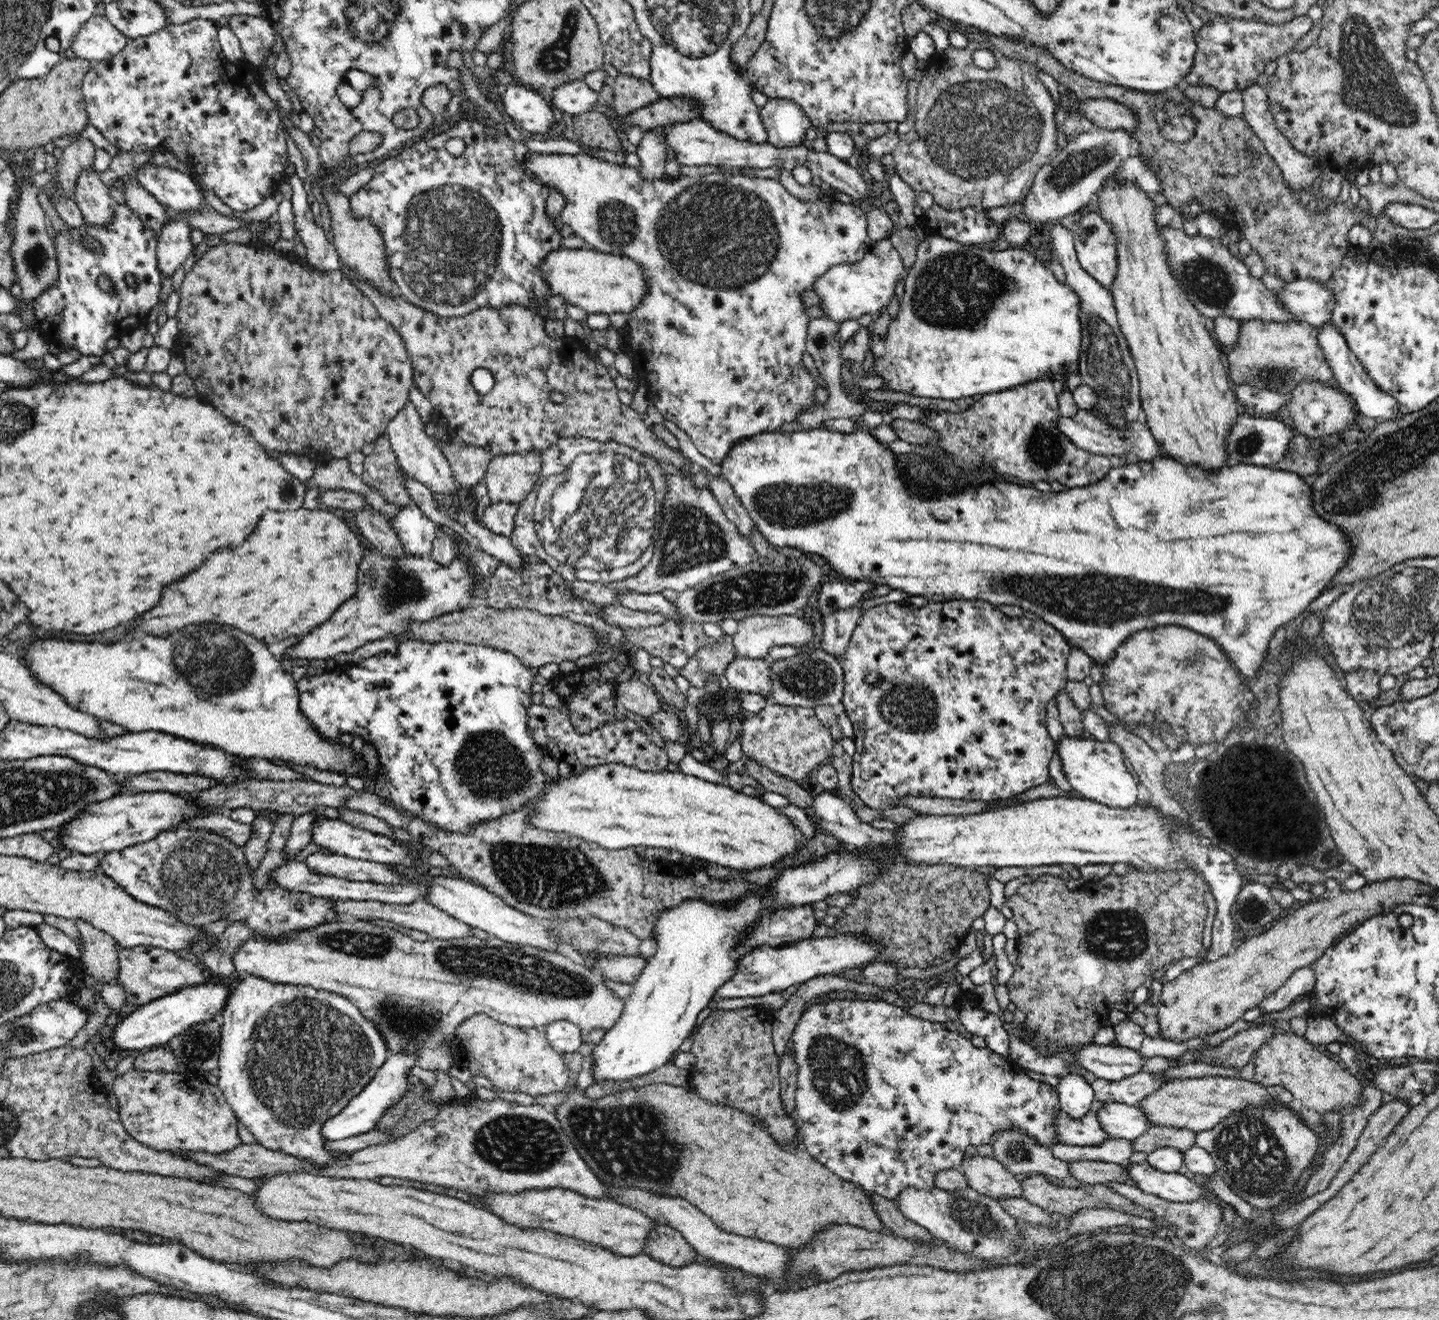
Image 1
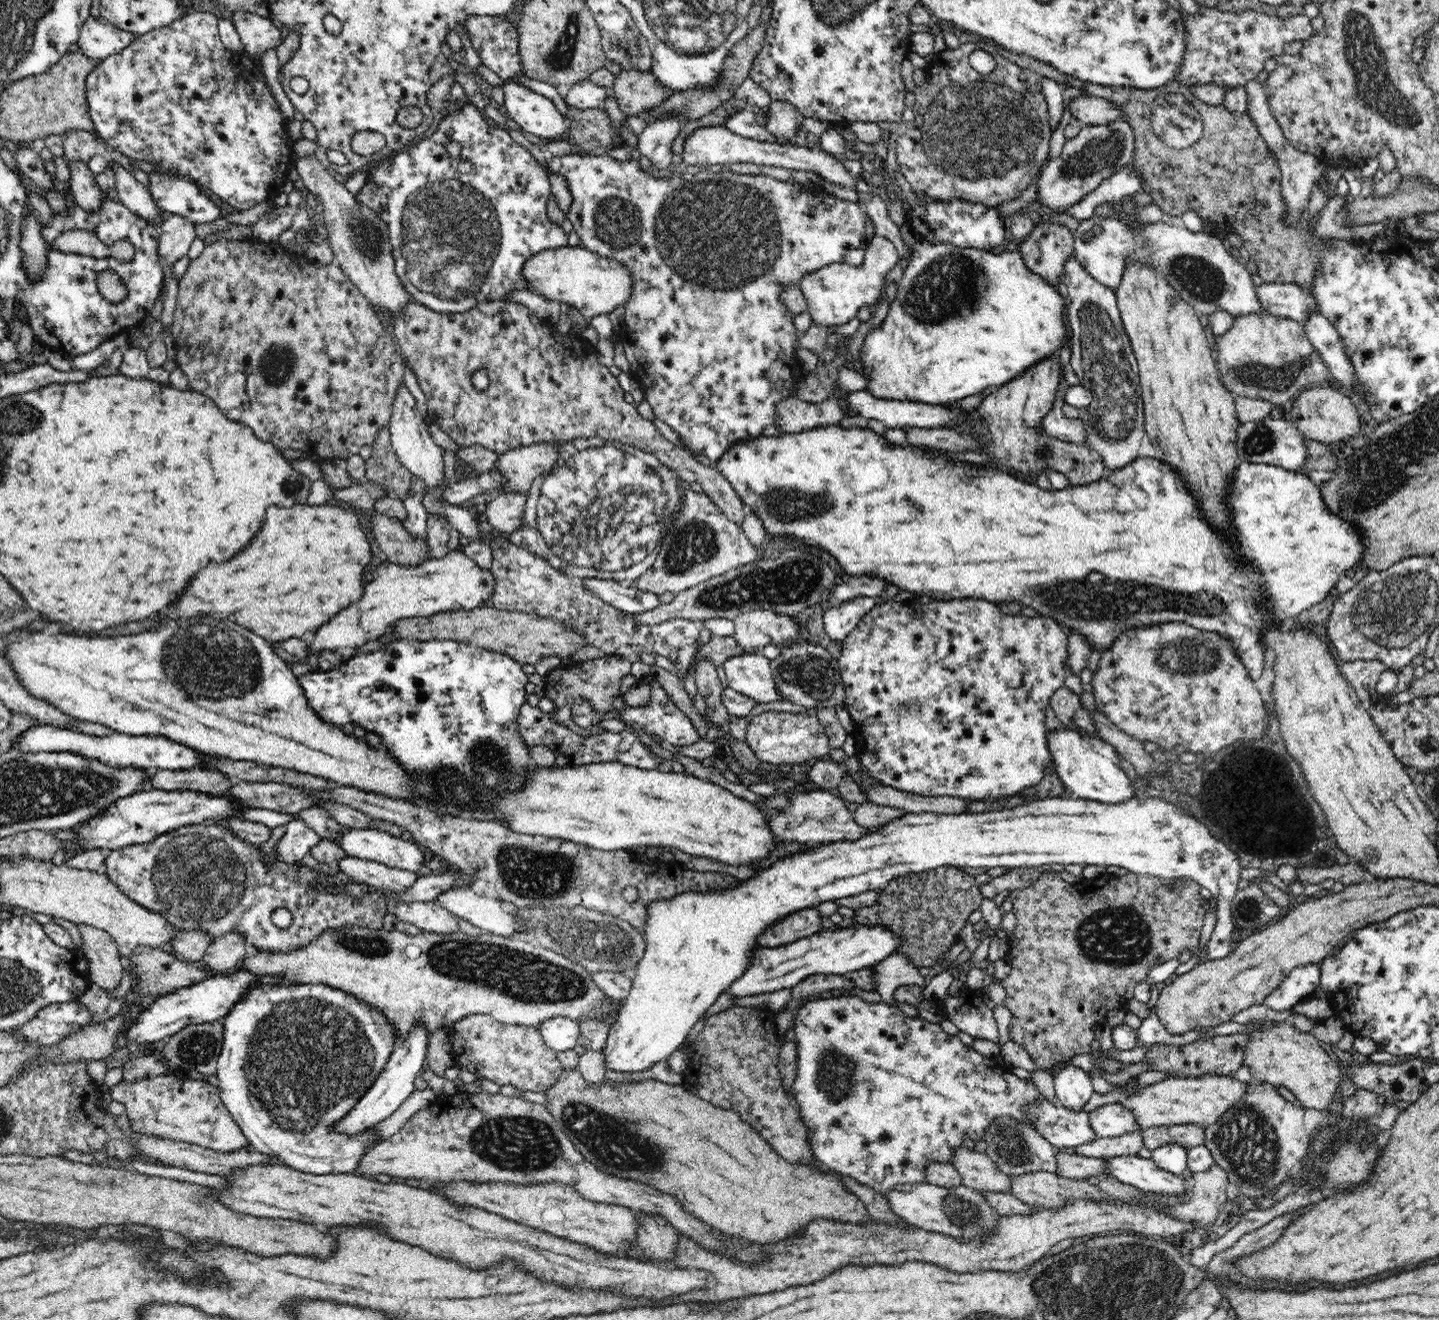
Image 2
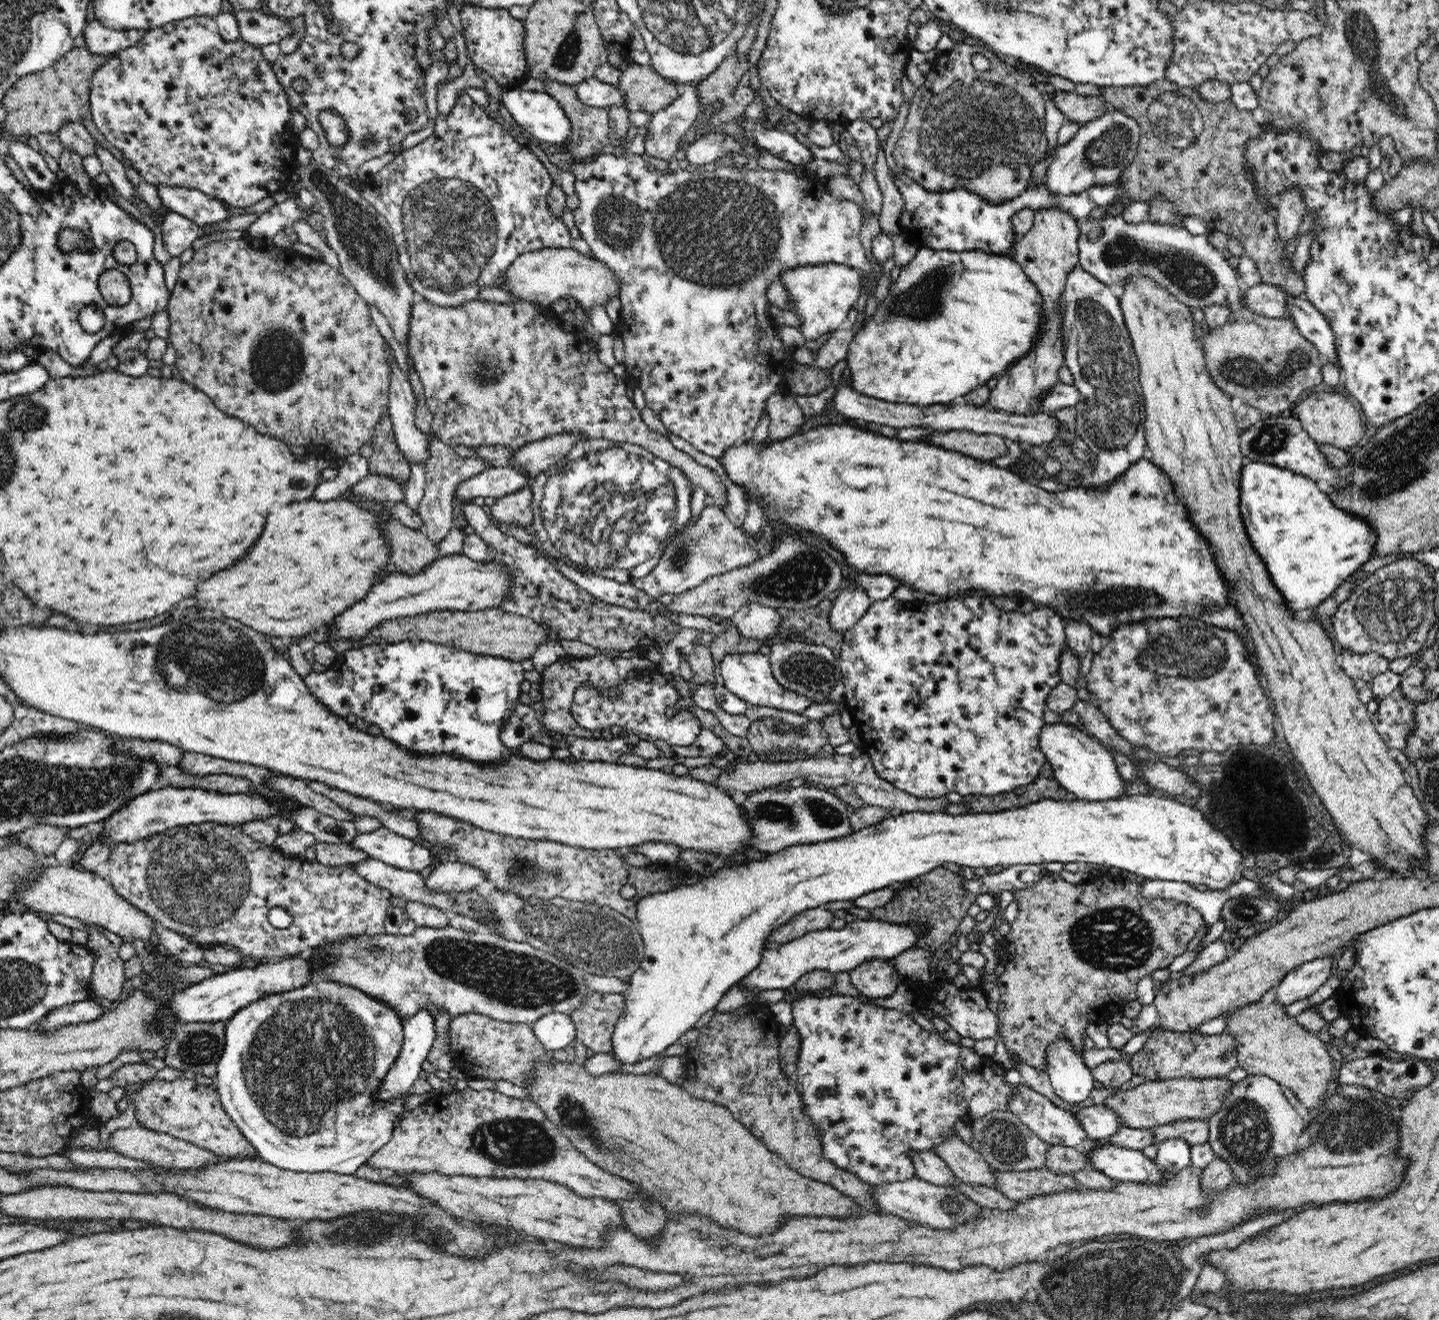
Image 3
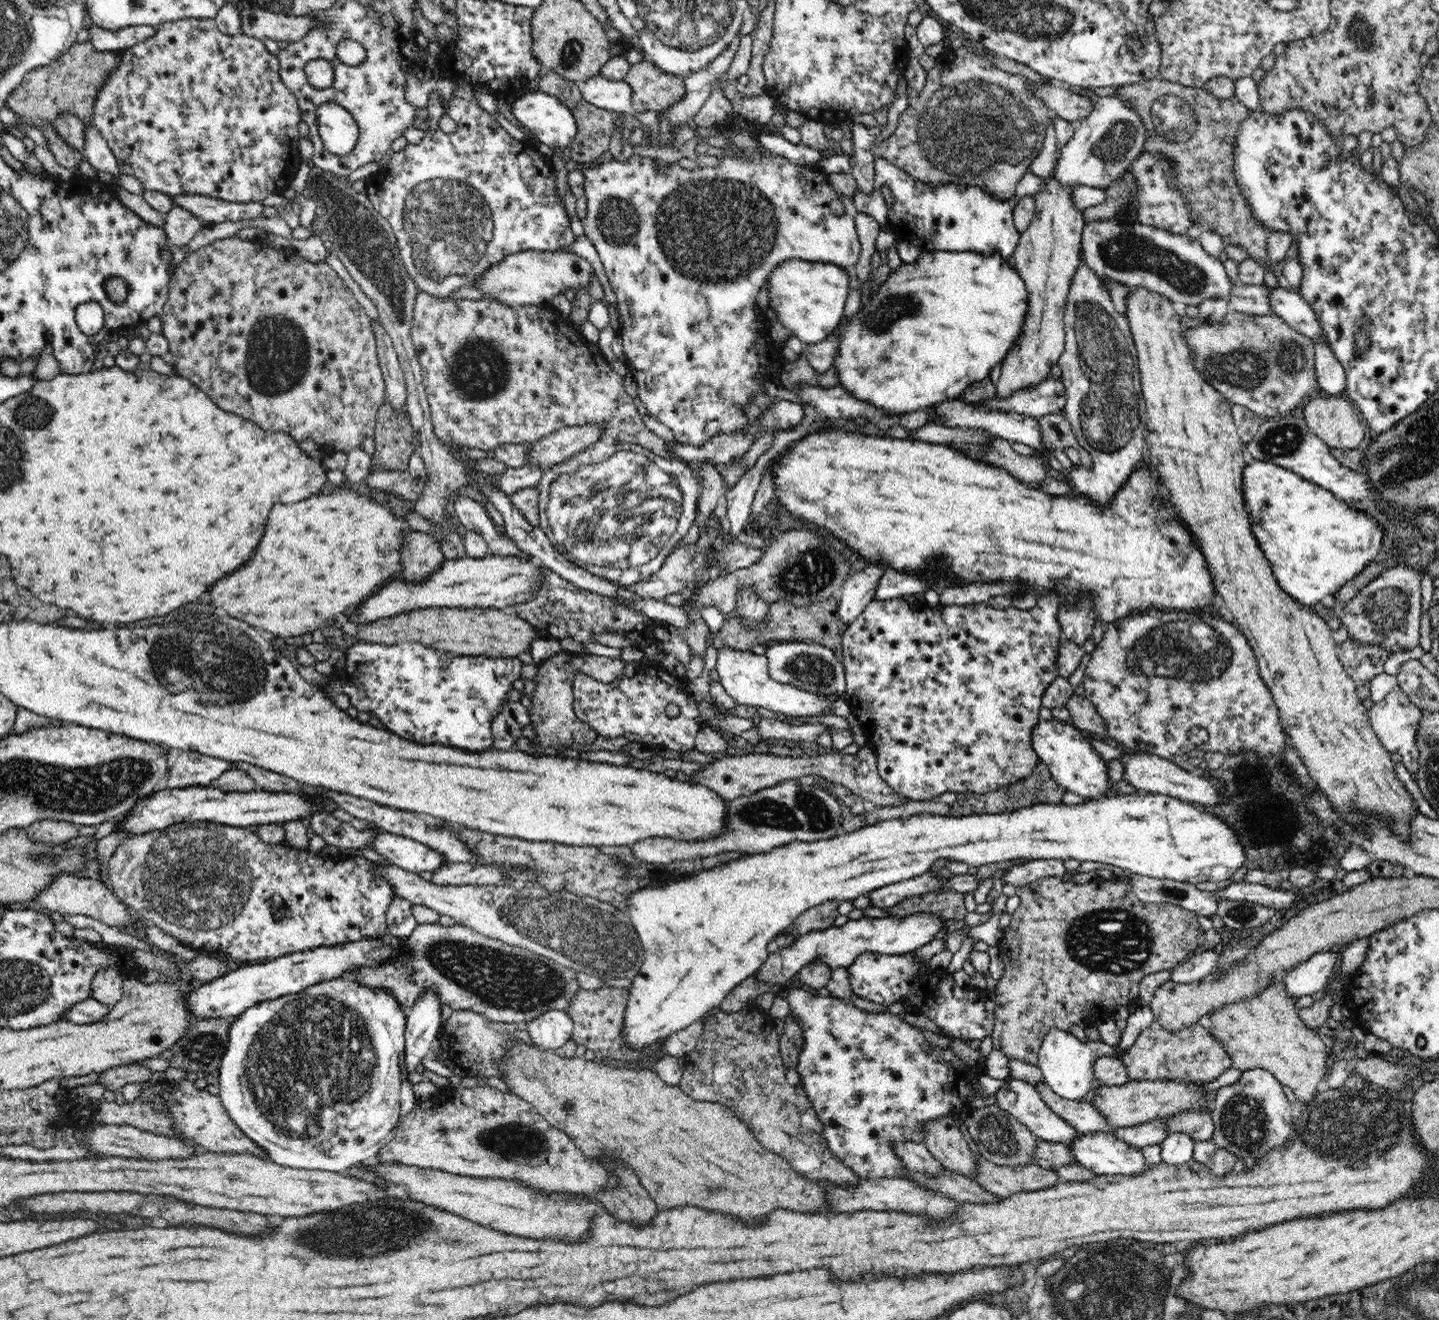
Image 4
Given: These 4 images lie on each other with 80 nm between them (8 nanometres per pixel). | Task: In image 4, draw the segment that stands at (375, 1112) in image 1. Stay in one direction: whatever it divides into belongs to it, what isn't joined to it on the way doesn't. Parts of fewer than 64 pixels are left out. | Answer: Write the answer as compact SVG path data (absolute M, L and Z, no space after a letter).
M428 991L424 993L407 1012L405 1022L405 1048L403 1074L410 1083L409 1077L414 1074L428 1050L437 1045L440 1028L440 1001Z

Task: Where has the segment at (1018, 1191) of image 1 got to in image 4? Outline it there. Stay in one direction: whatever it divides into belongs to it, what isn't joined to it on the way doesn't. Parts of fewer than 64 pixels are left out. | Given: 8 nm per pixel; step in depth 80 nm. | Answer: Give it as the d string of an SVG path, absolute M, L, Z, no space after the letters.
M953 1116L930 1121L925 1126L925 1145L943 1164L943 1168L975 1178L980 1155L972 1153Z

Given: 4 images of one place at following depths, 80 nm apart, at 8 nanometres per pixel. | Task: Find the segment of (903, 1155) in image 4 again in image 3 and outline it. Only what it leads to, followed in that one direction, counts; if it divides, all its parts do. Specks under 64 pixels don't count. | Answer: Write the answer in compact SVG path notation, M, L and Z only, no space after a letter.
M932 1151L912 1153L911 1159L915 1166L916 1177L919 1179L945 1187L952 1186L957 1180L946 1161Z

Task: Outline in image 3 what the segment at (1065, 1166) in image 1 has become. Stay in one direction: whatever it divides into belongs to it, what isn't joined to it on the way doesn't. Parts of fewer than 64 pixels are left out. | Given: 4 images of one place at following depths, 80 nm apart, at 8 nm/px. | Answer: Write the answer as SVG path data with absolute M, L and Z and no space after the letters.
M1012 1111L989 1112L983 1119L971 1124L972 1138L981 1142L979 1152L992 1165L1002 1172L1020 1172L1041 1169L1046 1166L1046 1155L1050 1145L1032 1132Z

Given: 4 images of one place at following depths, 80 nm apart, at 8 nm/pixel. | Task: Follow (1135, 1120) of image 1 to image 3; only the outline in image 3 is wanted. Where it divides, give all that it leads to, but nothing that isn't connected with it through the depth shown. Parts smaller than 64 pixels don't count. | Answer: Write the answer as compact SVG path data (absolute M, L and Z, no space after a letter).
M1105 1104L1086 1107L1076 1112L1075 1115L1082 1123L1087 1136L1100 1141L1114 1136L1116 1132L1124 1127L1117 1112L1114 1112Z

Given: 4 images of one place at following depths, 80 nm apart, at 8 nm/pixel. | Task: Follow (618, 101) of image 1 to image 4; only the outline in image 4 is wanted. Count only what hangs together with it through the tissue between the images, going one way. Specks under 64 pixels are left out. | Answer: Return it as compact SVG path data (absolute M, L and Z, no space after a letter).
M643 60L632 64L623 81L632 87L632 108L635 112L651 110L657 113L676 104L684 96L684 79L680 76L660 71L651 61Z

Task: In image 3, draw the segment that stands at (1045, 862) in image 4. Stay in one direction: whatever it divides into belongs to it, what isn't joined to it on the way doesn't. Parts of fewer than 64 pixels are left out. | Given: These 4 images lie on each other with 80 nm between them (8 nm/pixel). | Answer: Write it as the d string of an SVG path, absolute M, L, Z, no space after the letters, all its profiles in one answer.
M1061 862L1025 864L1004 868L998 874L988 874L982 878L966 880L966 889L974 894L995 896L1005 891L1023 890L1039 882L1044 876L1063 871Z

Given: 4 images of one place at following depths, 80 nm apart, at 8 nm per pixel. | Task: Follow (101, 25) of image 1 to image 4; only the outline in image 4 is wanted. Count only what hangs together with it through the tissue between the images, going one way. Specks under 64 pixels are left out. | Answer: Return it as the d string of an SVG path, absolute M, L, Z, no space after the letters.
M95 24L88 27L89 41L98 52L123 52L132 45L138 44L150 36L154 36L155 28L140 25L127 26L118 30L106 30Z

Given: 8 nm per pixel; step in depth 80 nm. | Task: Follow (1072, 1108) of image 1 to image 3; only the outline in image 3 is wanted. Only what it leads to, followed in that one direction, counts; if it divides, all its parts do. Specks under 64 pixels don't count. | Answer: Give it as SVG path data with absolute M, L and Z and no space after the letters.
M1056 1039L1049 1046L1045 1071L1056 1095L1070 1104L1086 1100L1095 1089L1095 1078L1068 1041Z

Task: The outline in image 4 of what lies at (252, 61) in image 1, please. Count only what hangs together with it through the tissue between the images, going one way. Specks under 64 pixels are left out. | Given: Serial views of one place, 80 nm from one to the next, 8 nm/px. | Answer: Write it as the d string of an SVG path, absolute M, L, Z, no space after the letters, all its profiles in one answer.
M258 8L242 10L240 22L241 32L248 37L254 37L260 41L266 38L275 42L286 40L292 44L296 44L310 28L314 28L314 21L307 14L294 17L292 14Z

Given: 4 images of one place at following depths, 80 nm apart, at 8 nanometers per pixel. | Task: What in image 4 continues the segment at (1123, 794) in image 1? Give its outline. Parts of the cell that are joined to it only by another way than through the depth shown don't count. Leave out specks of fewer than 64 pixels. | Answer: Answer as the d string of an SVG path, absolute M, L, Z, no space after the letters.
M1053 718L1040 721L1032 731L1032 744L1042 763L1049 766L1053 779L1067 791L1084 799L1114 795L1110 788L1108 760L1104 760L1095 749L1089 735L1073 724Z

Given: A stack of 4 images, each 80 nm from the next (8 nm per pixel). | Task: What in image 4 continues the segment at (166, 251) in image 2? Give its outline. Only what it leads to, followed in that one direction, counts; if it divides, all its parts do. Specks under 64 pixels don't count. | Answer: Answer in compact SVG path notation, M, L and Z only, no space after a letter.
M172 207L169 212L163 215L162 228L166 233L166 241L171 252L185 247L196 233L206 224L190 214L184 208Z

